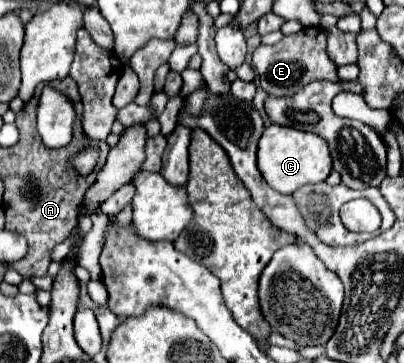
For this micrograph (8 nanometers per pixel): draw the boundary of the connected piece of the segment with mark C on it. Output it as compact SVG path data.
M271 124L265 128L261 140L259 140L259 152L257 152L257 166L267 180L267 184L281 192L281 194L293 194L297 188L305 184L317 184L323 182L331 172L331 156L329 146L325 144L325 138L293 130L289 126L277 126Z

